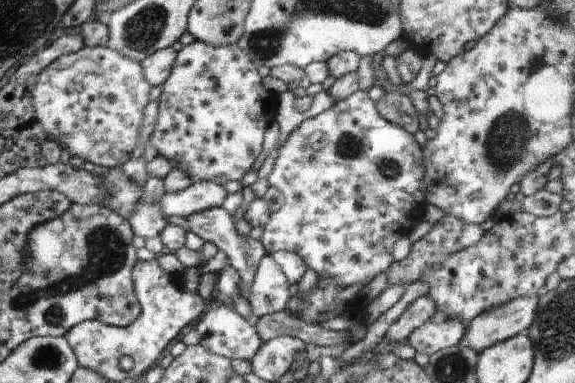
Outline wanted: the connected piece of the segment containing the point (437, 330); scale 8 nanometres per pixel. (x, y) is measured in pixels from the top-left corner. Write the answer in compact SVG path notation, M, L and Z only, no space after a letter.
M447 319L442 323L425 322L410 333L406 342L416 352L431 355L443 348L458 345L464 336L466 323Z

